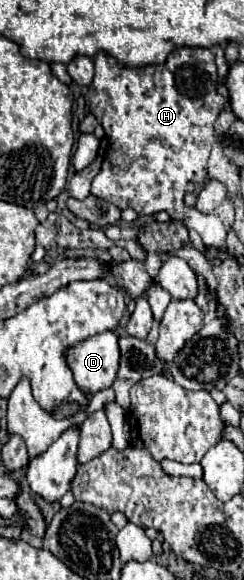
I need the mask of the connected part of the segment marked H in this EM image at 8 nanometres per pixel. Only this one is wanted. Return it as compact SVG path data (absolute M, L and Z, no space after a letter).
M179 47L163 65L147 65L137 69L119 67L113 57L99 53L95 57L95 79L89 86L86 99L90 112L103 125L109 139L107 157L91 183L91 195L105 199L119 209L131 207L137 215L167 211L171 219L183 221L187 229L195 229L205 247L227 251L227 229L223 221L199 221L199 213L183 203L183 195L191 193L191 183L199 189L205 187L207 157L217 141L213 125L225 107L225 97L217 93L217 67L213 53L201 47Z

